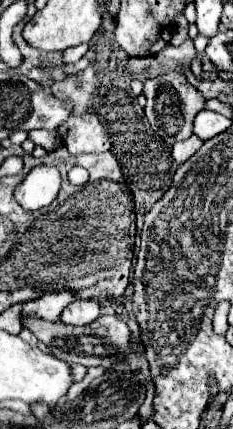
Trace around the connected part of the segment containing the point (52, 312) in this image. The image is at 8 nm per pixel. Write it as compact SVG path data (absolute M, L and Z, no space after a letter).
M53 292L45 294L37 300L29 300L21 304L21 320L25 318L41 318L49 322L57 322L61 316L61 310L75 300L75 294L71 292Z

